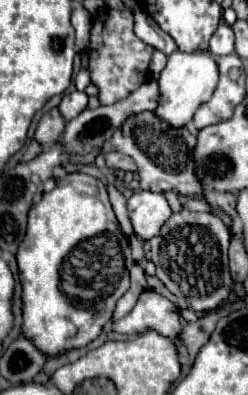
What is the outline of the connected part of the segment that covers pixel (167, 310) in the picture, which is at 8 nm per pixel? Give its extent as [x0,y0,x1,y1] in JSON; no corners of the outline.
[114,289,182,339]

